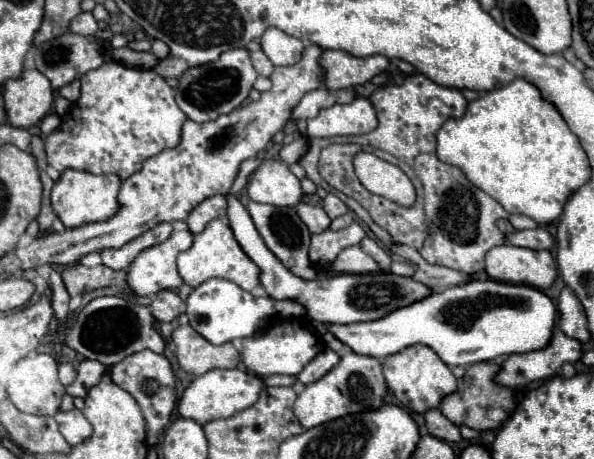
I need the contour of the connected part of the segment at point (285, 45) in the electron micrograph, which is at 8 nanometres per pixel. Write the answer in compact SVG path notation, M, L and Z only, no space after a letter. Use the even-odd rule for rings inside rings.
M270 27L262 35L260 45L262 45L262 51L266 53L266 57L274 65L296 65L306 47L300 39L284 33L282 29L276 29L276 27Z

